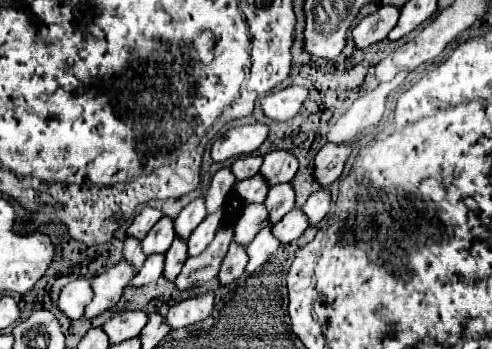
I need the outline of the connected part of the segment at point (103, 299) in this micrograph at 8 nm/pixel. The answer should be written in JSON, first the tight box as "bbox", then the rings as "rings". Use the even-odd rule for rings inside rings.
{"bbox":[84,263,136,319],"rings":[[[118,263],[114,265],[112,269],[108,269],[106,273],[98,275],[92,279],[92,291],[94,291],[94,297],[92,301],[86,305],[84,309],[84,317],[86,319],[94,319],[98,317],[100,313],[112,309],[120,297],[122,297],[122,291],[124,287],[128,285],[128,281],[136,275],[136,271],[126,263]]]}

